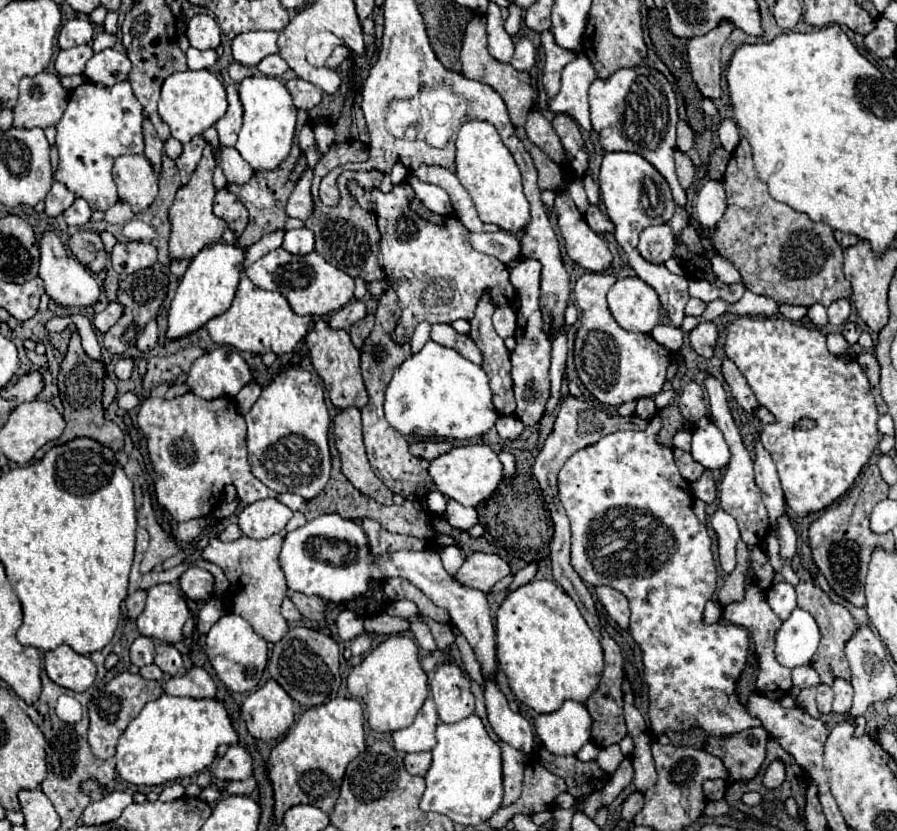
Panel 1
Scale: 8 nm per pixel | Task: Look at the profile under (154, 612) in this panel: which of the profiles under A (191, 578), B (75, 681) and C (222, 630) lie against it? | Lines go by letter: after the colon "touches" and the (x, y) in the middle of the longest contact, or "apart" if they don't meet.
A: touches (181, 592)
B: apart
C: apart

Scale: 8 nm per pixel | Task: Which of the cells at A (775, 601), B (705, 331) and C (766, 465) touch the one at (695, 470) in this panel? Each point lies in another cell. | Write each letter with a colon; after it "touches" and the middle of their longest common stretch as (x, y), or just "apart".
A: apart
B: apart
C: apart

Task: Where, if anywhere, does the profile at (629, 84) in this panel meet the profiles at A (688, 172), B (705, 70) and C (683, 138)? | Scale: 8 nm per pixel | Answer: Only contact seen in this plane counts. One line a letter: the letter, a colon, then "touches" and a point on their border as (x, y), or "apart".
A: touches (676, 173)
B: apart
C: touches (675, 134)

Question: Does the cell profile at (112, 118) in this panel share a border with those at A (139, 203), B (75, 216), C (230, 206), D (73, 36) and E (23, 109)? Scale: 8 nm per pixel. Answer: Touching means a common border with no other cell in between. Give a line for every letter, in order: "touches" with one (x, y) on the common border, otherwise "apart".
A: touches (112, 167)
B: touches (87, 201)
C: apart
D: apart
E: touches (65, 110)

